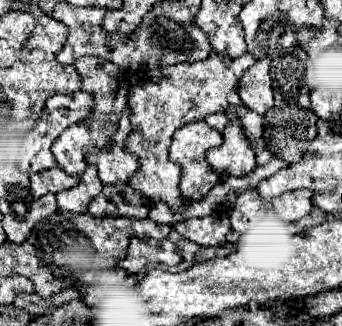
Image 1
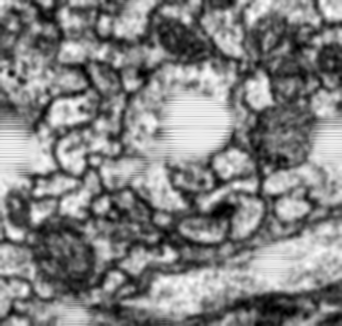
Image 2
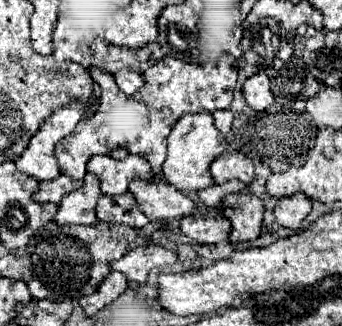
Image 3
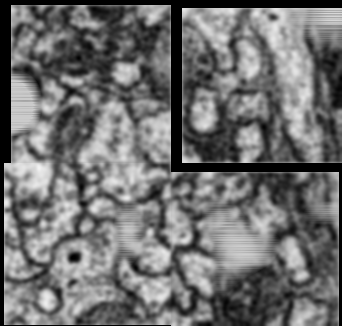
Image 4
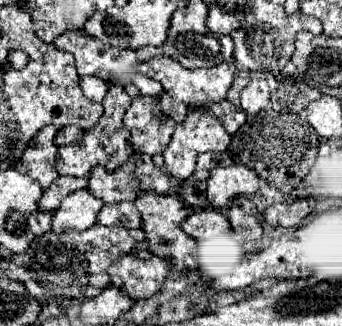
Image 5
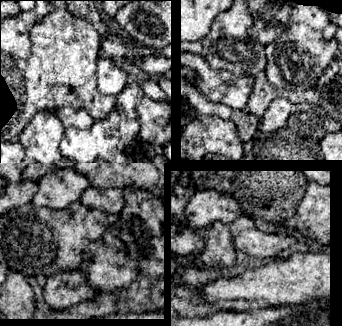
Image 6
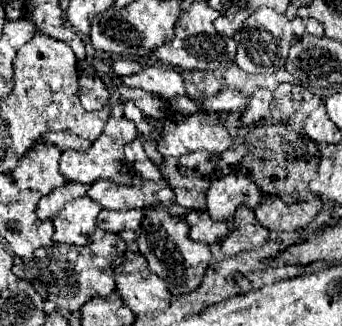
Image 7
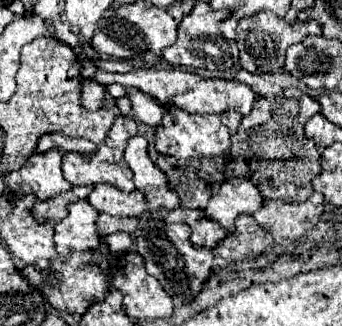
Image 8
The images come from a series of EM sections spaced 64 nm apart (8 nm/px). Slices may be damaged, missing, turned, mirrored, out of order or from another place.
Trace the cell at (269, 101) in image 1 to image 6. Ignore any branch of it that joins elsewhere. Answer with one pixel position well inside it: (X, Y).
(275, 119)

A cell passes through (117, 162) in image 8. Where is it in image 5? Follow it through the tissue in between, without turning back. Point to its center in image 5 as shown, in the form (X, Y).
(97, 146)

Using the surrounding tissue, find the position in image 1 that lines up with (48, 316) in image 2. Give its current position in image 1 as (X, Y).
(48, 316)

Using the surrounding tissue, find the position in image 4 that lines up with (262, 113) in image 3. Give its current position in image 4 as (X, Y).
(146, 70)

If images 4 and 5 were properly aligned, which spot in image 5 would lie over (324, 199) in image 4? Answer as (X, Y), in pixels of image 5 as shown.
(167, 322)

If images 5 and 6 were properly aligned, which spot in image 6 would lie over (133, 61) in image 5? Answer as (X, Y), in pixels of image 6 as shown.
(155, 56)

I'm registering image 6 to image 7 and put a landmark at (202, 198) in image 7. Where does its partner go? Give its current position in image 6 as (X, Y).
(182, 211)

